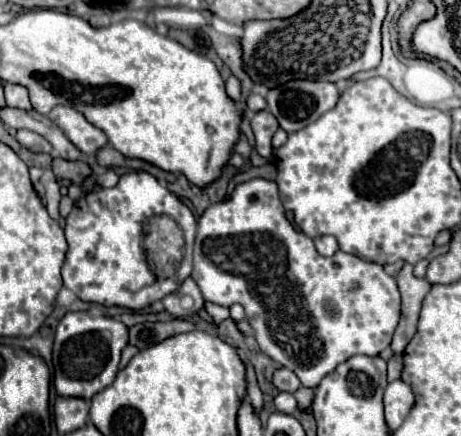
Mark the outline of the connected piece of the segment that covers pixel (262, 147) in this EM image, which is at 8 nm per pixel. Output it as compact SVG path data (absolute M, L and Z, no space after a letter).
M261 110L261 112L253 114L251 126L253 126L253 132L255 132L255 140L257 140L257 152L263 158L269 158L271 156L271 150L273 150L271 148L271 136L279 128L277 118L269 110Z

